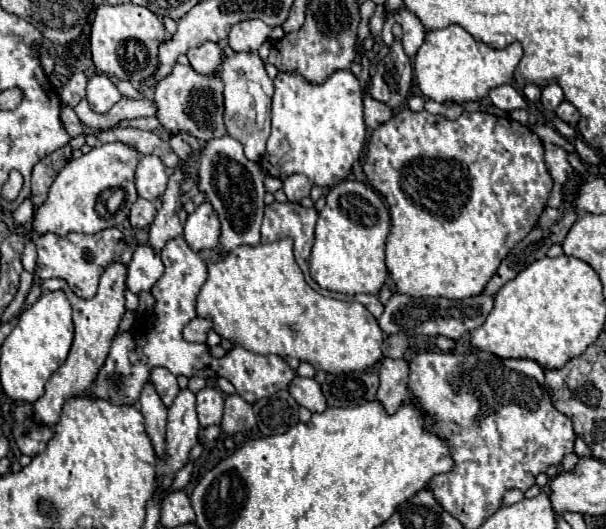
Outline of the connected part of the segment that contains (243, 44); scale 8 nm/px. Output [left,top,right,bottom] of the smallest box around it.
[229,20,271,52]

